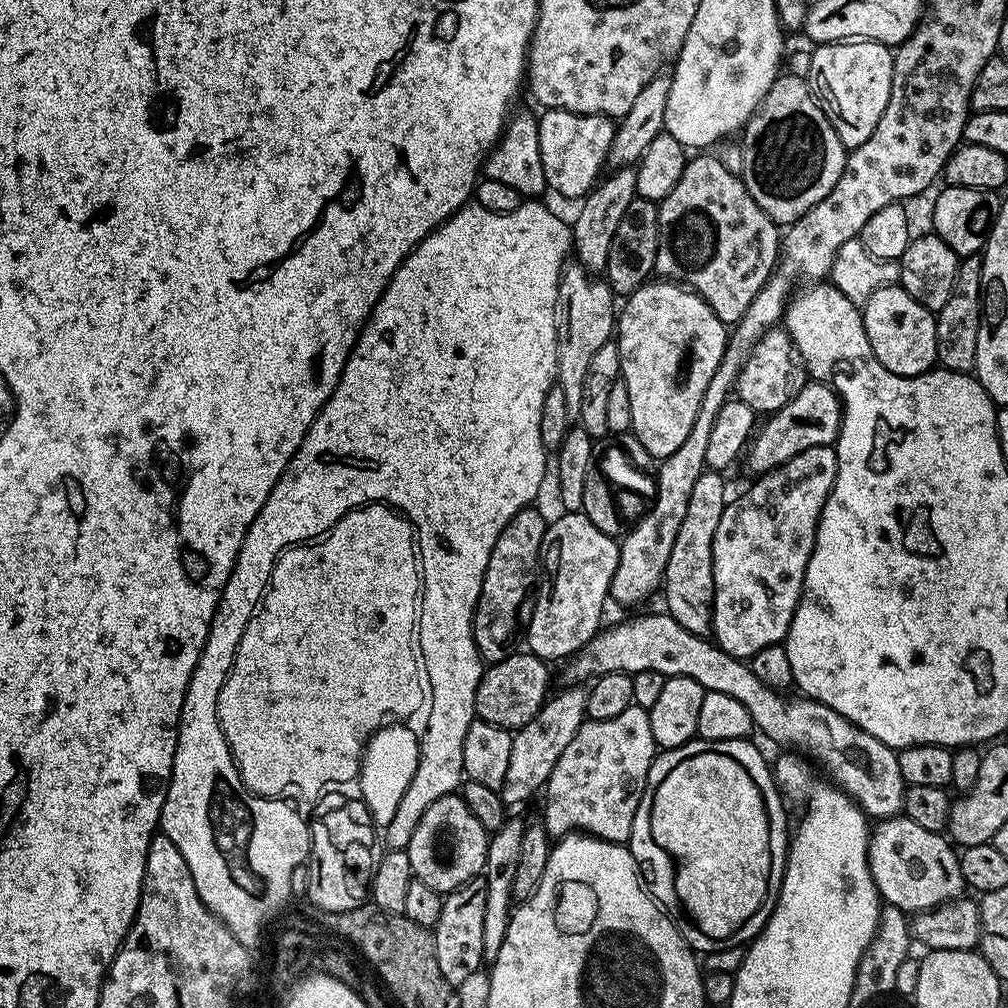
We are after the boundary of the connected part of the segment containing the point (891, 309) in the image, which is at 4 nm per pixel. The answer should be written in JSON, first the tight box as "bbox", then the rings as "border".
{"bbox":[862,284,936,376],"border":[[[899,284],[882,286],[862,306],[866,338],[870,338],[881,368],[899,376],[917,376],[929,371],[936,359],[936,317],[933,309],[919,304]]]}

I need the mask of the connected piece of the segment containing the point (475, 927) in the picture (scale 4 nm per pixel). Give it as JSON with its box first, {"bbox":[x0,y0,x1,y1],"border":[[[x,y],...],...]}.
{"bbox":[434,875,486,986],"border":[[[483,875],[475,876],[473,880],[467,880],[462,886],[458,886],[453,892],[447,893],[442,899],[442,914],[438,914],[438,922],[434,929],[436,942],[436,957],[438,958],[438,970],[442,970],[442,978],[454,986],[460,986],[463,980],[468,980],[480,964],[485,963],[484,943],[482,942],[482,926],[486,926],[486,882]]]}

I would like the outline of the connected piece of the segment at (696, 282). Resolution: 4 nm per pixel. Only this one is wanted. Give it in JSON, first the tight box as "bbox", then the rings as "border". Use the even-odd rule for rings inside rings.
{"bbox":[656,154,782,326],"border":[[[696,154],[696,156],[687,161],[682,170],[682,178],[678,178],[678,186],[674,186],[674,190],[670,190],[670,194],[666,194],[666,198],[659,201],[658,207],[658,254],[656,255],[656,271],[657,277],[663,278],[669,282],[675,282],[685,285],[697,292],[704,301],[714,310],[714,314],[725,326],[734,326],[742,318],[742,314],[746,314],[746,310],[750,306],[750,302],[754,302],[754,298],[758,294],[758,290],[762,290],[764,283],[772,277],[776,270],[776,265],[780,258],[780,245],[782,243],[781,229],[766,214],[766,210],[762,210],[762,206],[758,206],[758,202],[754,202],[754,198],[750,198],[750,190],[746,190],[743,179],[737,173],[727,169],[720,160],[719,155],[704,156],[708,154]]]}

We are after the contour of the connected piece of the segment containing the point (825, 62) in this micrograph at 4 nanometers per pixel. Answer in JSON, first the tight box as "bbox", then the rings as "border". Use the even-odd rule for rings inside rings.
{"bbox":[807,40,893,150],"border":[[[839,40],[837,44],[818,44],[811,49],[812,61],[808,64],[807,79],[812,85],[812,94],[826,114],[830,126],[844,143],[845,149],[851,150],[862,146],[870,134],[874,134],[874,126],[878,126],[878,118],[886,110],[886,102],[890,102],[892,89],[892,58],[893,49],[876,40]]]}

